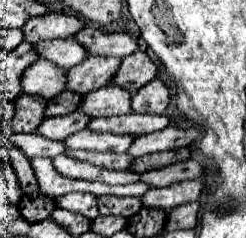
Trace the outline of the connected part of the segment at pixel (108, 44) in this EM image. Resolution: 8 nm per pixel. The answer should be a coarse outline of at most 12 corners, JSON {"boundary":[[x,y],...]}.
{"boundary":[[83,27],[73,35],[87,55],[127,57],[137,41],[125,31]]}

